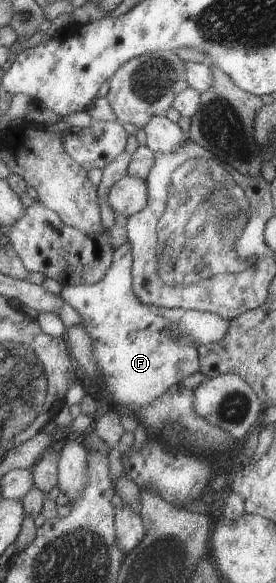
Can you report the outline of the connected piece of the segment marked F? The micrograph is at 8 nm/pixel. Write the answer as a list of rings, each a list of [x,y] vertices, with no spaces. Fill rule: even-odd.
[[[129,241],[114,250],[113,260],[105,276],[91,285],[63,285],[60,295],[83,318],[82,324],[93,340],[93,362],[97,362],[97,370],[101,372],[99,399],[106,401],[111,407],[119,404],[132,408],[149,408],[157,398],[161,398],[170,386],[180,385],[190,374],[200,371],[200,360],[197,344],[211,344],[225,338],[229,332],[229,320],[209,311],[195,309],[179,309],[154,307],[141,304],[133,292],[132,275],[133,255]],[[171,330],[179,332],[179,338],[169,336]]]

